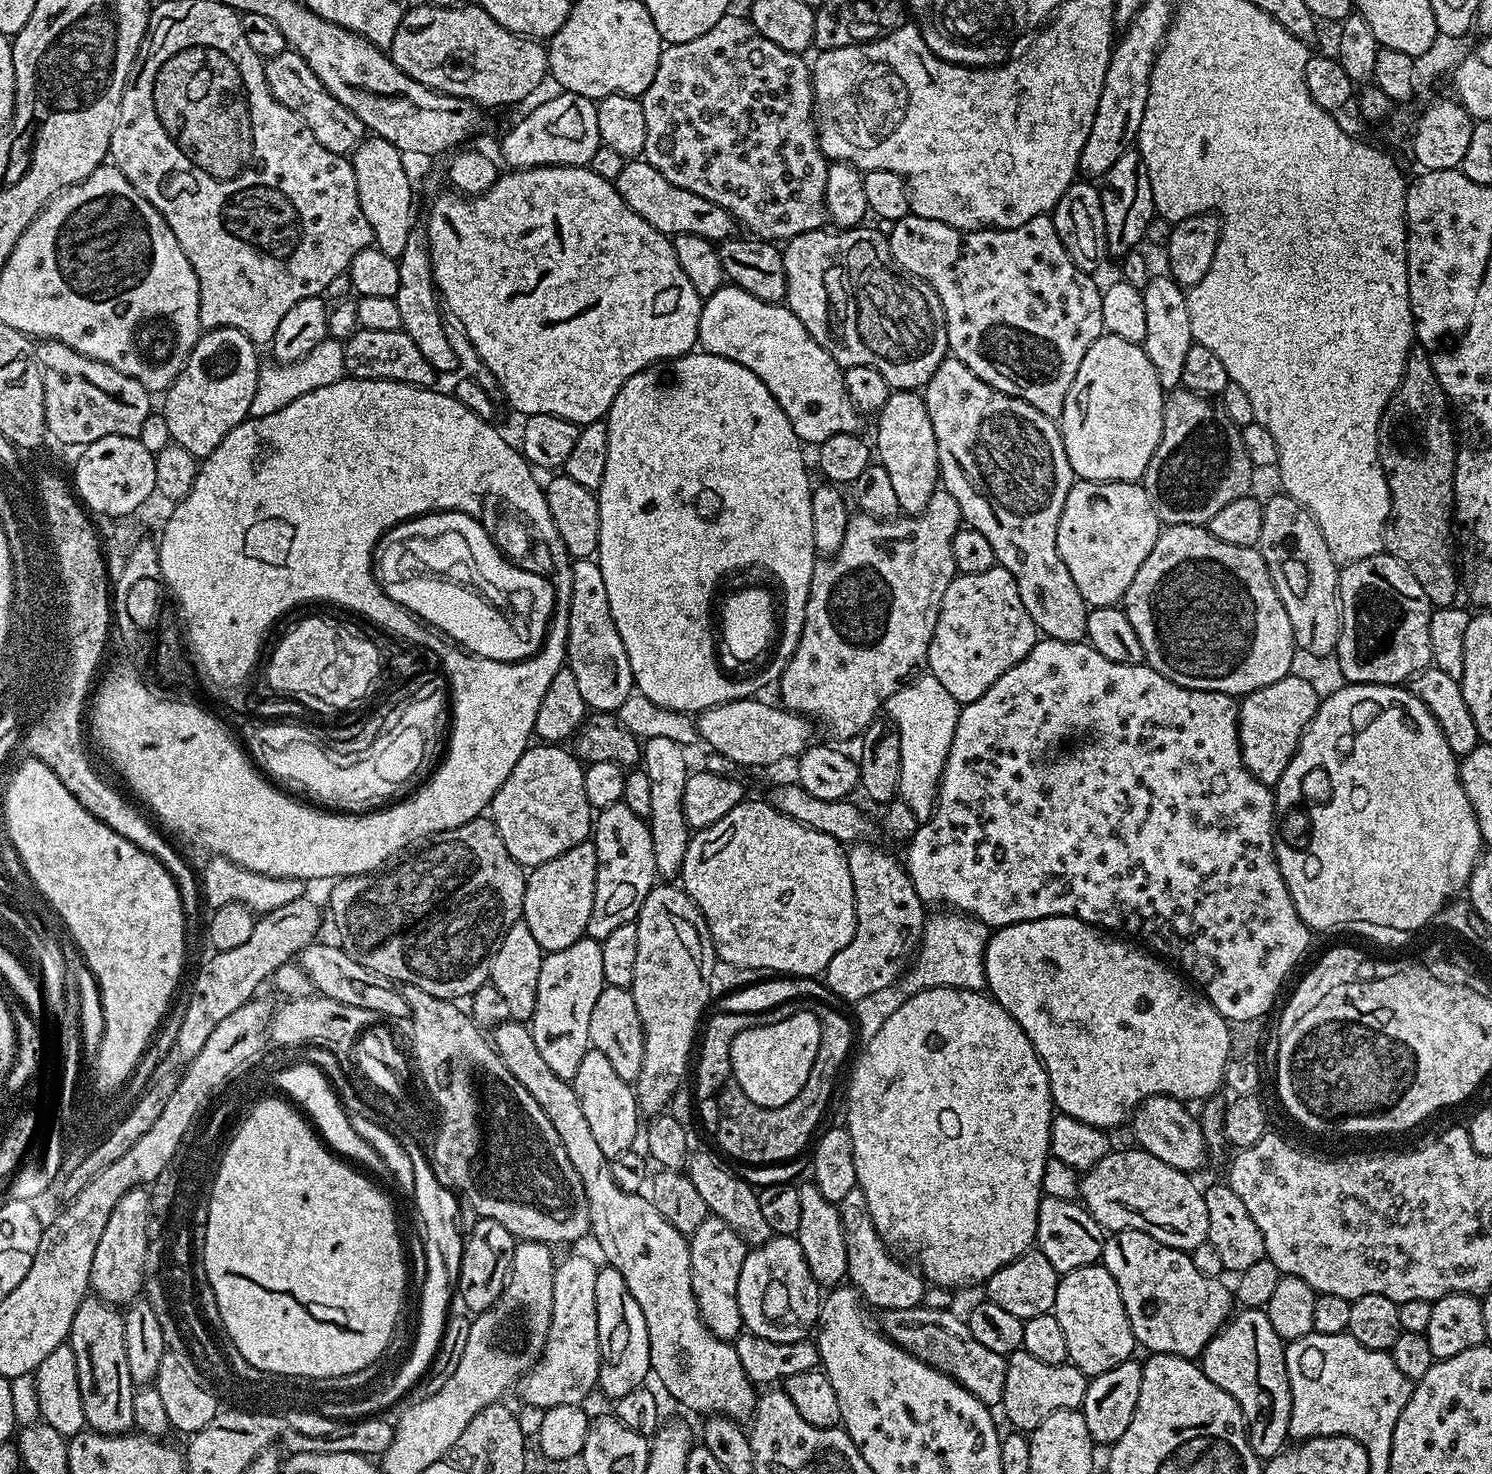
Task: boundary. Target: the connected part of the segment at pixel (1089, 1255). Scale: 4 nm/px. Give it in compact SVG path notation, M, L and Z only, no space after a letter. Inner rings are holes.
M1041 1195L1035 1247L1046 1254L1057 1274L1078 1270L1097 1263L1104 1254L1105 1229L1076 1200L1063 1200Z

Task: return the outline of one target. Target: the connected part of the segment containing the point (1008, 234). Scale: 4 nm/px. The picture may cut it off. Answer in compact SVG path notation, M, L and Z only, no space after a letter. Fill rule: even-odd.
M909 214L895 221L891 228L892 232L887 233L888 245L896 261L910 274L925 280L934 290L934 294L938 294L938 298L942 302L949 353L955 359L962 361L970 370L974 370L974 374L978 374L978 378L982 378L982 382L986 382L992 388L997 388L998 391L1006 393L1007 396L1013 396L1030 406L1034 406L1034 410L1038 410L1042 414L1059 418L1064 409L1066 394L1074 382L1074 374L1078 374L1078 366L1082 366L1082 358L1086 358L1086 350L1090 350L1090 346L1099 336L1105 335L1105 330L1102 322L1101 285L1096 285L1092 281L1095 279L1089 273L1078 270L1078 266L1074 266L1070 254L1066 254L1066 246L1062 246L1062 238L1058 238L1058 230L1054 230L1051 215L1035 216L1030 218L1030 222L1017 228L965 230L951 228L942 222L934 222L930 218Z

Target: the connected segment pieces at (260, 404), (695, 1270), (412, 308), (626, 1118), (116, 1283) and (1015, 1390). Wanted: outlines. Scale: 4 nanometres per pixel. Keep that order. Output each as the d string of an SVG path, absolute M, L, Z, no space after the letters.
M333 338L318 342L318 346L310 350L310 354L289 364L261 363L258 386L254 390L254 402L250 402L249 417L262 418L266 414L274 414L274 410L290 406L290 402L294 402L294 398L302 398L302 394L322 390L322 386L334 386L334 382L345 379L345 366L344 345L339 339Z
M709 1214L706 1222L694 1230L688 1241L690 1250L690 1278L694 1286L694 1298L709 1330L719 1340L735 1341L745 1327L742 1313L738 1306L738 1278L742 1264L749 1252L749 1245L744 1243L722 1218Z
M413 227L410 238L406 238L406 250L398 257L398 294L395 296L398 310L402 313L402 330L414 341L414 346L434 366L438 374L456 372L460 367L450 341L446 339L444 320L441 316L442 301L432 279L432 259L428 253L428 237L425 229Z
M589 1050L578 1066L578 1074L571 1080L573 1090L578 1094L578 1102L582 1102L582 1111L586 1123L594 1134L594 1142L610 1158L629 1151L636 1140L636 1131L640 1128L642 1113L636 1103L636 1093L629 1081L618 1078L614 1066L606 1059L606 1054Z
M143 1187L132 1188L122 1194L118 1206L106 1221L98 1250L94 1250L94 1262L90 1270L90 1288L101 1300L113 1306L127 1306L141 1295L144 1288L144 1263L147 1258L149 1239L147 1222L149 1193Z
M1026 1351L1015 1352L1006 1357L1006 1386L1002 1390L1000 1404L1008 1415L1013 1429L1025 1434L1031 1433L1054 1410L1079 1409L1086 1398L1089 1377L1082 1370L1078 1370L1072 1363L1051 1364L1038 1362L1034 1354Z

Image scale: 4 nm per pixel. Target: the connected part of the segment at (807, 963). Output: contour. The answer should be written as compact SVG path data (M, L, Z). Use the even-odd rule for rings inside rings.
M745 798L738 806L726 814L726 818L718 818L709 828L699 829L689 839L688 849L684 865L680 871L678 880L684 893L698 906L702 918L708 927L707 936L712 940L717 957L725 960L732 968L761 968L764 974L779 974L780 976L811 976L819 977L830 966L830 958L842 950L854 938L856 929L856 903L854 902L854 882L850 882L850 866L848 865L848 853L845 845L839 840L830 838L830 834L822 834L822 830L814 830L810 826L802 826L794 818L782 814L778 809L763 799L751 800Z

